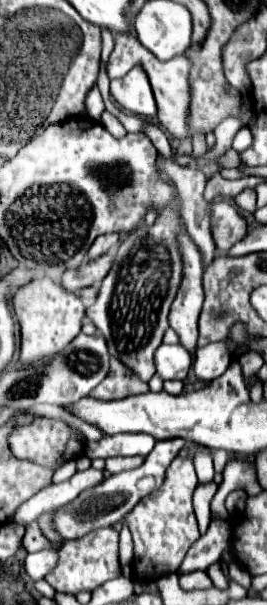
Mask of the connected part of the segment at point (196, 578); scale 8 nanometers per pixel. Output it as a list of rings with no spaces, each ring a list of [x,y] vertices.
[[[192,571],[186,575],[180,575],[180,585],[182,589],[208,589],[212,587],[212,581],[206,575],[206,571]]]

